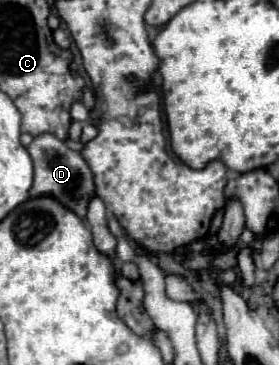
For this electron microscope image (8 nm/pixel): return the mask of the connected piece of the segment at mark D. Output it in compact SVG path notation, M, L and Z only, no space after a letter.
M40 134L38 138L34 138L32 144L28 146L28 154L34 162L34 182L30 188L30 196L34 196L34 198L36 196L54 196L66 208L70 208L80 218L84 218L88 202L94 196L94 180L92 180L92 172L86 164L86 160L82 158L82 154L70 150L60 138L52 136L52 134L44 134L44 136Z

